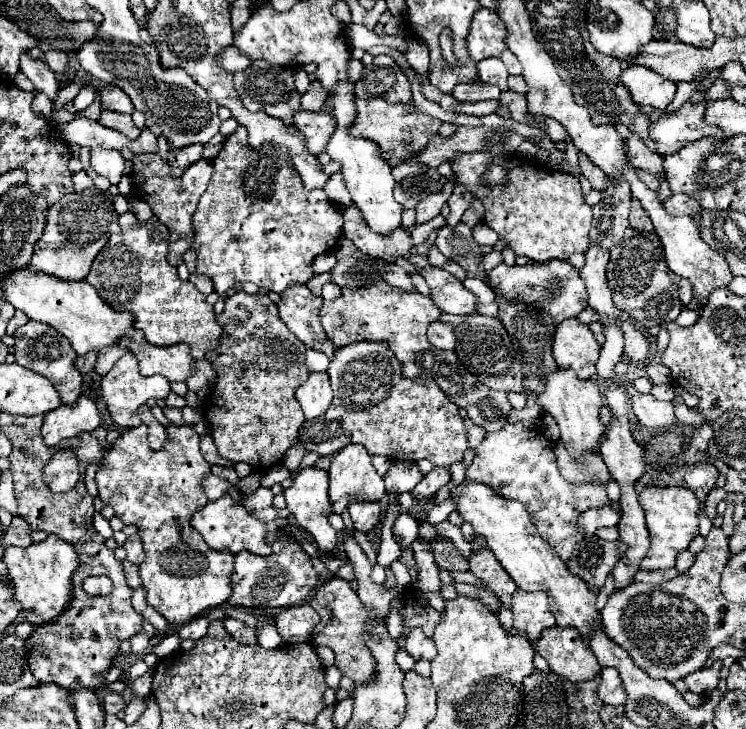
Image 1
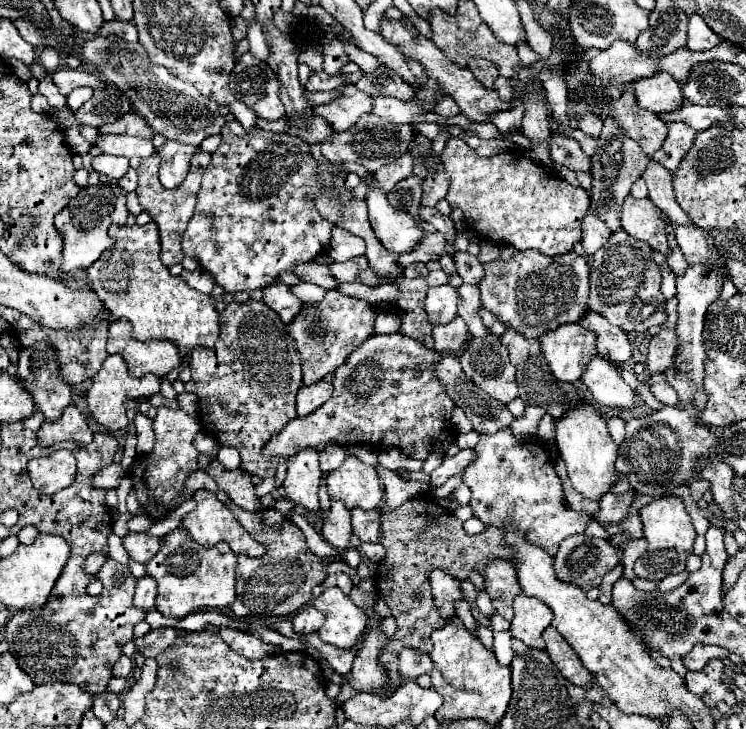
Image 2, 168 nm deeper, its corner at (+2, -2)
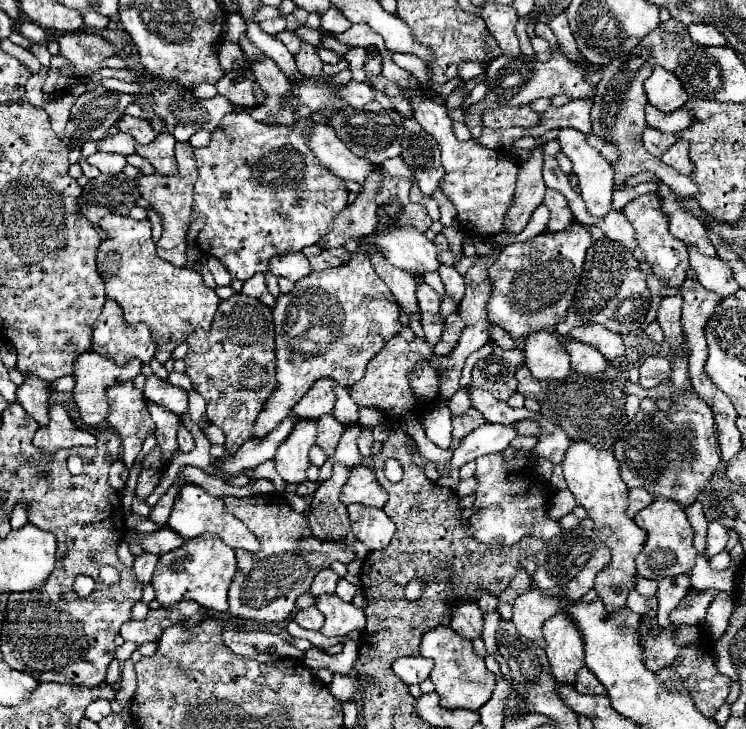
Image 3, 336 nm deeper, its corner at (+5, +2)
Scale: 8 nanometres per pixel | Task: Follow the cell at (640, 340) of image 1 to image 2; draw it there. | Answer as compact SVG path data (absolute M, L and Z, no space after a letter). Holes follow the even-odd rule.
M587 312L579 320L579 324L597 336L595 348L597 348L599 356L603 356L615 364L627 362L631 358L631 344L627 340L627 334L621 328L609 324L603 316L597 316L595 312Z

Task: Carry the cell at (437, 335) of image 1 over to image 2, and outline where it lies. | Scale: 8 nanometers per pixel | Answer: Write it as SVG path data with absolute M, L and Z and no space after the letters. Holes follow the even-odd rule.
M455 318L453 322L445 326L433 328L433 340L435 340L435 350L457 350L465 344L467 338L467 324L463 318Z

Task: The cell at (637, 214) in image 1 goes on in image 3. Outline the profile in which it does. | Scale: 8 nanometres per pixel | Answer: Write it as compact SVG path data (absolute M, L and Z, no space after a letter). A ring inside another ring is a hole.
M642 194L636 196L632 202L628 202L622 210L626 214L626 218L632 222L634 230L636 230L636 240L638 246L644 250L646 260L650 262L654 274L662 280L666 280L668 286L682 286L682 282L686 280L686 270L688 270L688 250L686 244L682 244L680 240L674 240L674 236L670 236L668 230L668 220L666 216L660 212L660 200L658 196L650 194Z

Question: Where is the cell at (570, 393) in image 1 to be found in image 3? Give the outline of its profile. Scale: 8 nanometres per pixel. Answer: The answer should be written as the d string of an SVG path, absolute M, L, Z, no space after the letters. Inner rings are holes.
M572 440L566 450L562 466L564 466L564 478L568 490L574 494L576 502L588 510L590 520L596 524L598 536L608 544L612 552L610 564L602 568L596 576L594 590L598 592L598 598L604 602L608 610L622 608L626 606L628 590L634 586L634 576L636 576L634 558L638 556L638 552L646 542L646 532L626 516L628 486L620 478L620 470L618 470L620 464L614 458L612 450L600 450L590 442Z

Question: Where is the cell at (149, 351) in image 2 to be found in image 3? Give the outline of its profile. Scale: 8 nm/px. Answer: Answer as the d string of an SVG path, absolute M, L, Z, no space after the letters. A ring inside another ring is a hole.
M106 300L102 316L98 316L92 332L94 352L110 356L118 366L132 358L150 364L156 356L156 344L146 324L126 326L122 308L114 300Z

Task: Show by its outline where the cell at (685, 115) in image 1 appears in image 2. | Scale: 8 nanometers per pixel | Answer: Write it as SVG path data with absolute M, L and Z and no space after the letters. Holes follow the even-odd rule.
M673 122L673 124L667 124L667 126L669 126L667 140L663 142L663 146L651 158L655 162L663 164L669 172L675 172L679 162L683 160L683 156L689 152L697 132L693 128L689 128L687 124L681 124L681 122Z

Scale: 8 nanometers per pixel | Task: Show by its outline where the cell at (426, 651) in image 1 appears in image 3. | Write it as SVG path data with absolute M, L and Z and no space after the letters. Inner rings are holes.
M404 656L404 658L394 660L392 670L406 684L420 684L422 680L426 680L430 676L432 666L434 666L434 662L430 658L424 658L424 656L408 658L408 656Z

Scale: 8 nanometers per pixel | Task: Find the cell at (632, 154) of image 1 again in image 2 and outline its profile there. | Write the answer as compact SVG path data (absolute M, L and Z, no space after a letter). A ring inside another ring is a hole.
M651 160L649 168L645 170L645 182L649 188L649 200L663 210L665 216L669 216L671 224L675 226L691 226L693 222L689 220L689 216L681 210L681 206L675 200L675 192L673 192L673 174L669 170L665 170L661 164L657 164L655 160Z

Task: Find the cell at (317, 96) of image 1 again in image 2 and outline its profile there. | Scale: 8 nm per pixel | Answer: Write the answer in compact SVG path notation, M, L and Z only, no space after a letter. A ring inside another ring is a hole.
M311 72L305 88L307 90L335 90L343 82L355 84L361 76L363 76L363 72L355 72L355 74L333 74L333 76L331 74L325 74L325 72Z

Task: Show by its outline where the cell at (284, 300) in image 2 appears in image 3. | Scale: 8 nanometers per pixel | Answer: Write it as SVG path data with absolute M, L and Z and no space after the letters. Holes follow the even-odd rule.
M256 274L256 276L252 276L250 280L246 280L242 292L244 292L246 296L258 298L260 302L264 302L264 304L270 306L270 308L274 308L274 304L276 304L276 298L274 298L274 296L268 292L268 288L266 288L264 274Z

